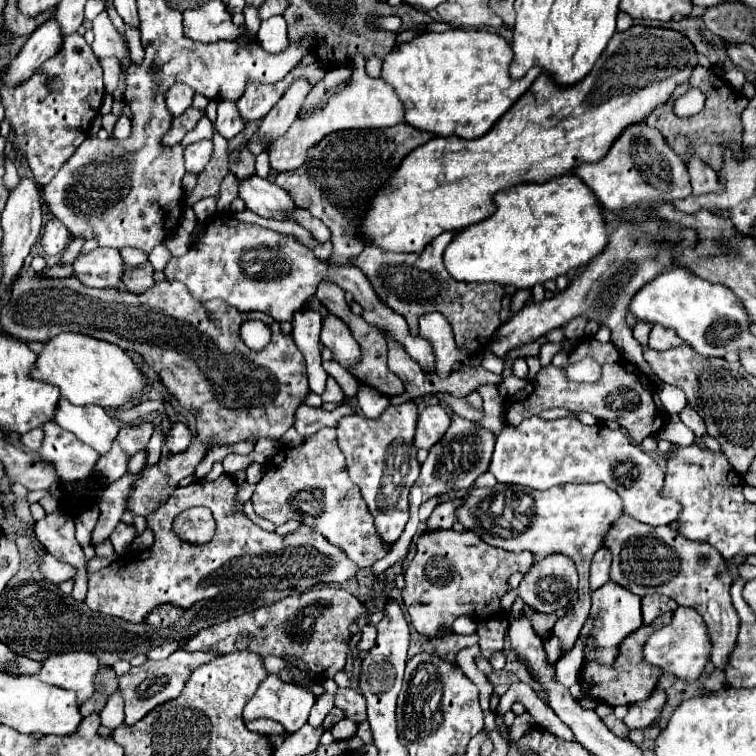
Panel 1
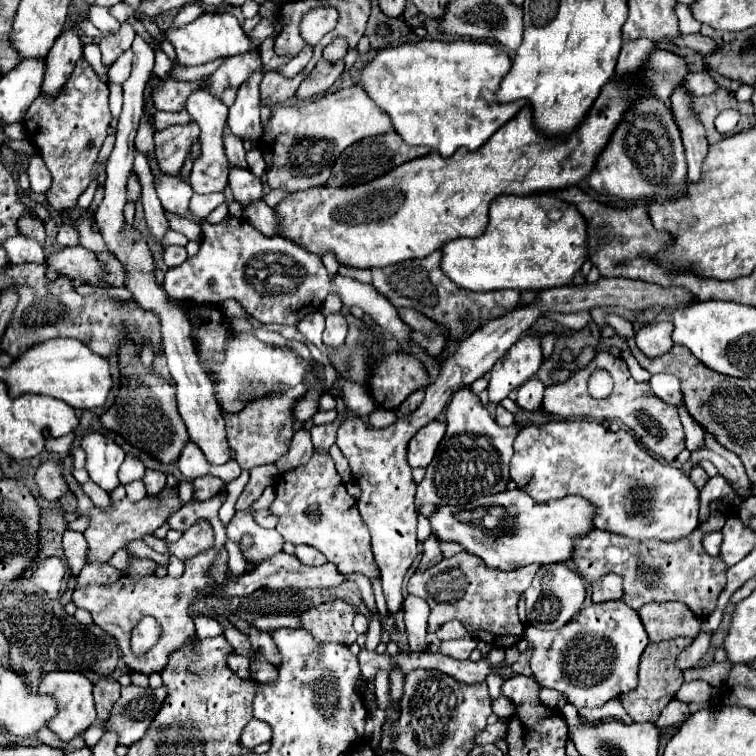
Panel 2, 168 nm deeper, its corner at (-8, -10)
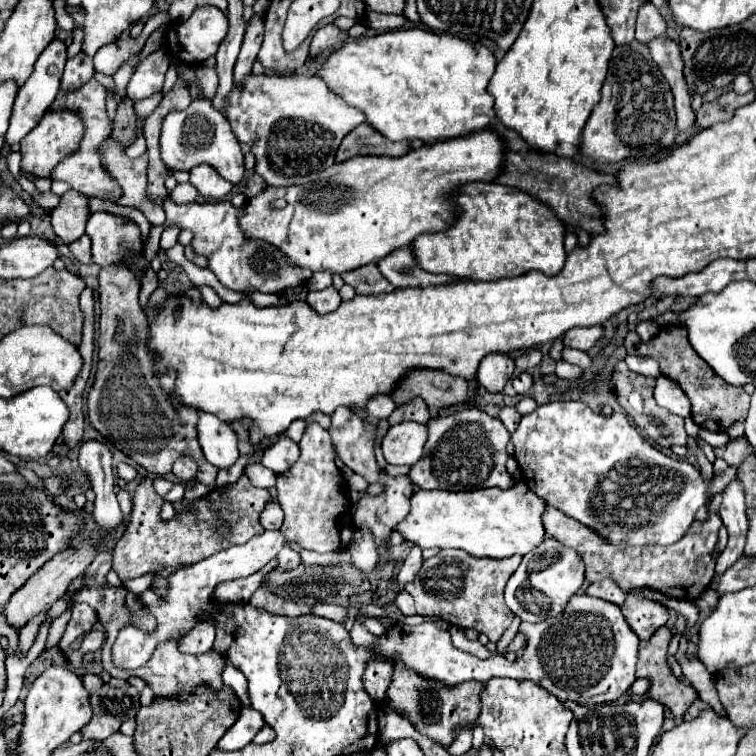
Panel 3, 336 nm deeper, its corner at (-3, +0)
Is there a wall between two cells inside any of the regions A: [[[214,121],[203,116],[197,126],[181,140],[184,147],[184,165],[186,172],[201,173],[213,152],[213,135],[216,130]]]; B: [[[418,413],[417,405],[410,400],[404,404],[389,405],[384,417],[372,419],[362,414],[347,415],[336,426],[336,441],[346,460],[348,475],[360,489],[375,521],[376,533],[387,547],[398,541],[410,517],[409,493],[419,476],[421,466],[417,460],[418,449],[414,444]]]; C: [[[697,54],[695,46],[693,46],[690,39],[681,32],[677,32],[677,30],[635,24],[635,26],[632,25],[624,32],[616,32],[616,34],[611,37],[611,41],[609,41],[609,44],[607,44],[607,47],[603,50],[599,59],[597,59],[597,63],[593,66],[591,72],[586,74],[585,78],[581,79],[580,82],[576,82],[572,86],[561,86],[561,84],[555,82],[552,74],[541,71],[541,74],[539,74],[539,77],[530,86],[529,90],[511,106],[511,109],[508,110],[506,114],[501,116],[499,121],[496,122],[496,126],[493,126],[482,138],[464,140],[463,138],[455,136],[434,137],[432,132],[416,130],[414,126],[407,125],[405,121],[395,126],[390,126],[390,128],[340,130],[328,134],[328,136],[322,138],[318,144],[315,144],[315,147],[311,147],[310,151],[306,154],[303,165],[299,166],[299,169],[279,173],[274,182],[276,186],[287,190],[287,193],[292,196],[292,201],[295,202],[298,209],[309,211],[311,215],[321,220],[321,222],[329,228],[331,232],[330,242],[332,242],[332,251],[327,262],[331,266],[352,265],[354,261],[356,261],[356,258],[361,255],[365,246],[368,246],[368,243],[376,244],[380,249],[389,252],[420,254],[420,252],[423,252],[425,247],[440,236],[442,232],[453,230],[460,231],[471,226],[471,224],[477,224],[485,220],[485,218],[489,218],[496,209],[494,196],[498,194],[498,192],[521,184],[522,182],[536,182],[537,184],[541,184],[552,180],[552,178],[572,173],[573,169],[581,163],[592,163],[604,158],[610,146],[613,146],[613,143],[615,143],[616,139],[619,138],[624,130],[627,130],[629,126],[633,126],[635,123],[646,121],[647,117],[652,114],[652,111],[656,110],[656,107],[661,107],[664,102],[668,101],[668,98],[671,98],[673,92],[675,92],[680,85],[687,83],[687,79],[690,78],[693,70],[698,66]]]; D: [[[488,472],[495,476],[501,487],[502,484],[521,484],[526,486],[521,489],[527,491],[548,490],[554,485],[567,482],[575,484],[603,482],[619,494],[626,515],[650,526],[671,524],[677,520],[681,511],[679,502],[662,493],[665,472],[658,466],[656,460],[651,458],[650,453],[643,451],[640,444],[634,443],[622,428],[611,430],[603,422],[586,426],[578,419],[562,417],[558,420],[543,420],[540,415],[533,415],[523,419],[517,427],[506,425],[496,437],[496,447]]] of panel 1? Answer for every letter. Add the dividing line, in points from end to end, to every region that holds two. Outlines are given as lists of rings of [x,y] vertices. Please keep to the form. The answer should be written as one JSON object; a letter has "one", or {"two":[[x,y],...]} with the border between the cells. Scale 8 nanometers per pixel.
{"A":{"two":[[211,140],[209,138],[199,139],[189,143],[184,148]]},"B":"one","C":{"two":[[433,138],[415,147],[370,200],[358,222],[358,231],[368,242]]},"D":"one"}

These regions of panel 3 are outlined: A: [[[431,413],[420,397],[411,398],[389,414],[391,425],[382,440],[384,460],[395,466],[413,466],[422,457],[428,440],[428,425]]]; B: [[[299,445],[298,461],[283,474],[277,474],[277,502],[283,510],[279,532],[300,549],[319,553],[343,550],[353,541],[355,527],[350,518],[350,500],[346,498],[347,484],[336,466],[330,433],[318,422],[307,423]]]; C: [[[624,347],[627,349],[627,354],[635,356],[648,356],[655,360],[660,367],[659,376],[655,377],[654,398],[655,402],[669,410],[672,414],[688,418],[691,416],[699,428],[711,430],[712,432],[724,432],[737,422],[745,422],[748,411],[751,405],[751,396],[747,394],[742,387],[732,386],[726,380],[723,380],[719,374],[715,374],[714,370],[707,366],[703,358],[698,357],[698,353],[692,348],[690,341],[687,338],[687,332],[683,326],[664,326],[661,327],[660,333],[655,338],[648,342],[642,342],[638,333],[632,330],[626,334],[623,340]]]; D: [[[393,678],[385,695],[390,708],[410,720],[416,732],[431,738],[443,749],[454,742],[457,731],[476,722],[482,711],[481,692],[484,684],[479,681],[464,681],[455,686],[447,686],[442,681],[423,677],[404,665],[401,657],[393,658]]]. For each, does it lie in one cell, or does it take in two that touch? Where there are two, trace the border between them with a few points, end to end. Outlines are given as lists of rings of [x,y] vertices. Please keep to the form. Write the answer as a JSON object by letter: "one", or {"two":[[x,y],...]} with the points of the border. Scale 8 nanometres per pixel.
{"A":{"two":[[426,423],[404,420],[391,425]]},"B":"one","C":{"two":[[661,373],[674,381],[685,394],[690,404],[691,415]]},"D":"one"}

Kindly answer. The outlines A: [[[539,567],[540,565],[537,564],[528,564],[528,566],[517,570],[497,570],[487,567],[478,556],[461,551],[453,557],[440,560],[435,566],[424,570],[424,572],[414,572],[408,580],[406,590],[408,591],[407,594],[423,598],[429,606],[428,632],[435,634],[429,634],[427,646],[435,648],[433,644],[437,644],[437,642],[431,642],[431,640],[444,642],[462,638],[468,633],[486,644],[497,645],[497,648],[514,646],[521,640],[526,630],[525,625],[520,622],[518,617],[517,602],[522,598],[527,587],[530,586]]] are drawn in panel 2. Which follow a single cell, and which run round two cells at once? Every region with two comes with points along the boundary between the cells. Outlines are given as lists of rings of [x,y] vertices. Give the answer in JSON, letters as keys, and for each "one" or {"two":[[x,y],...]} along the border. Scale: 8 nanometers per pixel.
{"A":{"two":[[434,632],[443,623],[451,619],[456,619],[468,632]]}}

